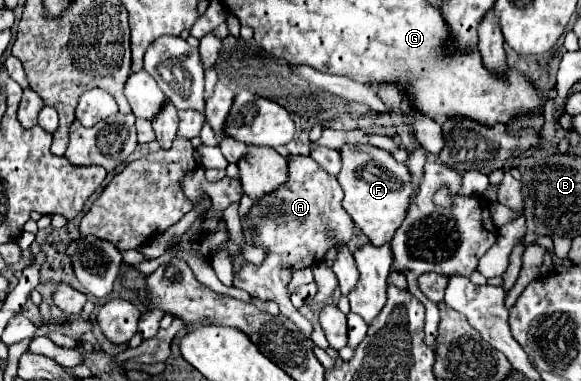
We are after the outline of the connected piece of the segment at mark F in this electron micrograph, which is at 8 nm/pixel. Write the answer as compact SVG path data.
M344 144L338 152L342 156L342 170L336 178L344 192L342 208L368 236L370 244L388 244L394 232L400 228L402 220L406 218L406 208L412 194L408 168L396 162L390 152L380 150L372 144Z

